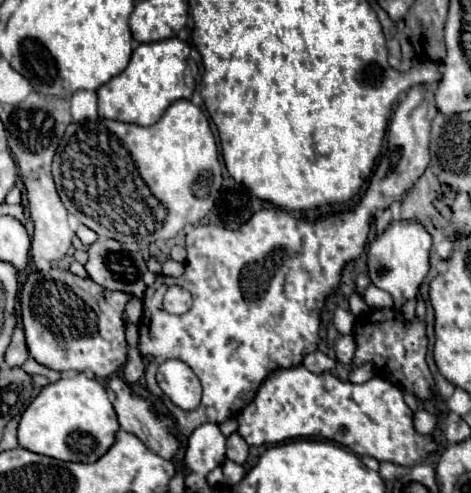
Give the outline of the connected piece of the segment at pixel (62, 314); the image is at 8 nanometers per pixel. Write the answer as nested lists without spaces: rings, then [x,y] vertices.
[[[53,267],[45,275],[41,271],[29,273],[19,297],[29,355],[59,373],[87,369],[97,377],[117,373],[129,355],[123,311],[131,299],[131,293],[101,289],[93,281],[81,279],[67,269]]]

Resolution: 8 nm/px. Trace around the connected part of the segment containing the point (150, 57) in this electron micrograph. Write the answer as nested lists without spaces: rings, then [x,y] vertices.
[[[177,37],[139,45],[133,51],[127,69],[97,89],[99,115],[105,119],[135,123],[143,127],[157,123],[171,103],[183,97],[191,99],[195,91],[198,67],[190,57],[190,51],[191,47]]]

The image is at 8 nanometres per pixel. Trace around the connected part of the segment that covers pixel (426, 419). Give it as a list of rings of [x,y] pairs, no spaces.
[[[417,411],[413,416],[413,425],[417,427],[417,433],[429,435],[435,429],[435,415],[428,411]]]

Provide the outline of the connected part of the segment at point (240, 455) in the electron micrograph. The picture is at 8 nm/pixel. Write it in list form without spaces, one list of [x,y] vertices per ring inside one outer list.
[[[231,433],[227,437],[227,459],[241,465],[241,463],[245,463],[247,453],[249,453],[249,445],[237,433]]]

